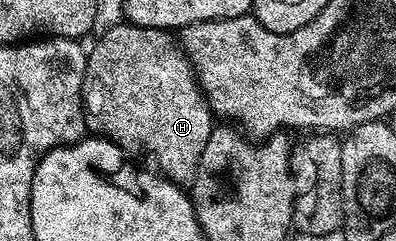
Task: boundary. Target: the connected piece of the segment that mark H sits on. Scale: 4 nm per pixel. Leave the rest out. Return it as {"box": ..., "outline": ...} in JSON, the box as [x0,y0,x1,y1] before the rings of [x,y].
{"box":[81,24,215,186],"outline":[[[120,24],[111,26],[94,43],[93,50],[88,50],[85,59],[81,104],[85,107],[86,130],[115,142],[126,154],[146,153],[174,185],[188,186],[197,170],[199,155],[203,155],[203,147],[207,147],[207,139],[211,139],[211,131],[215,128],[215,114],[197,81],[197,70],[172,32]]]}

